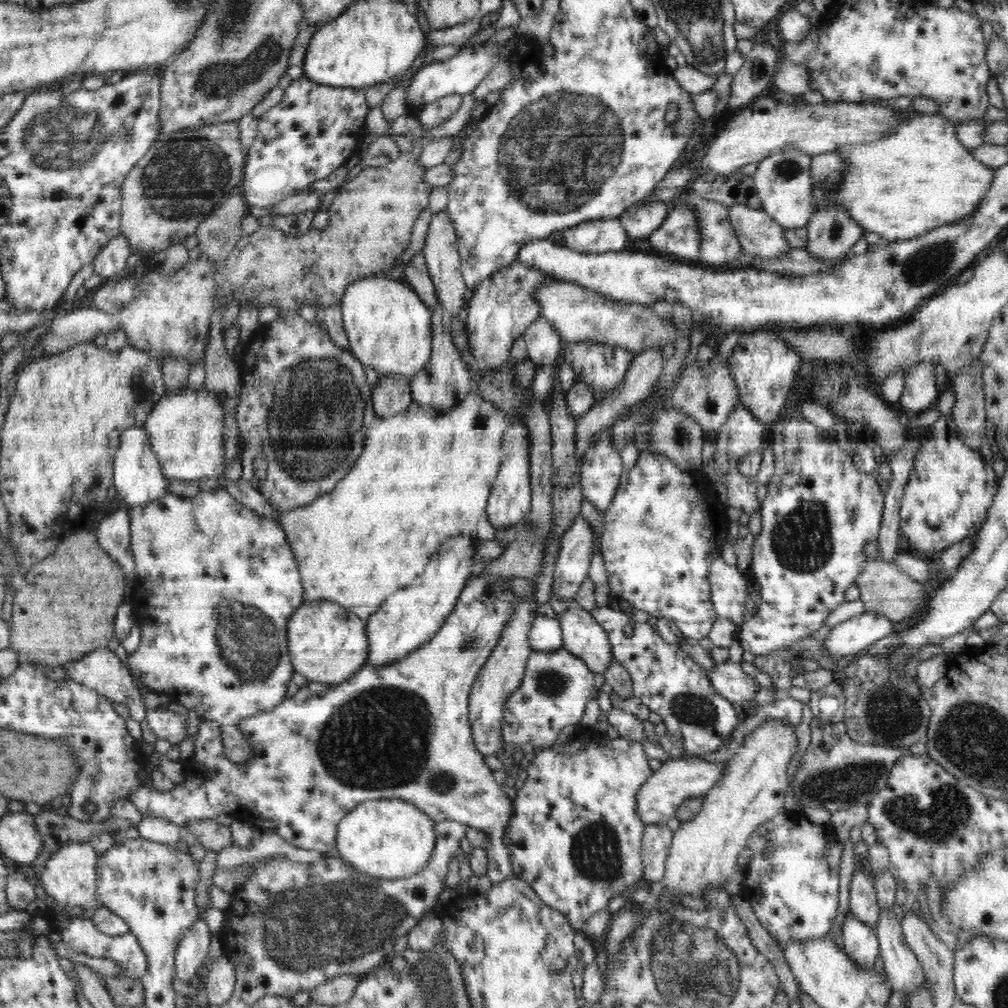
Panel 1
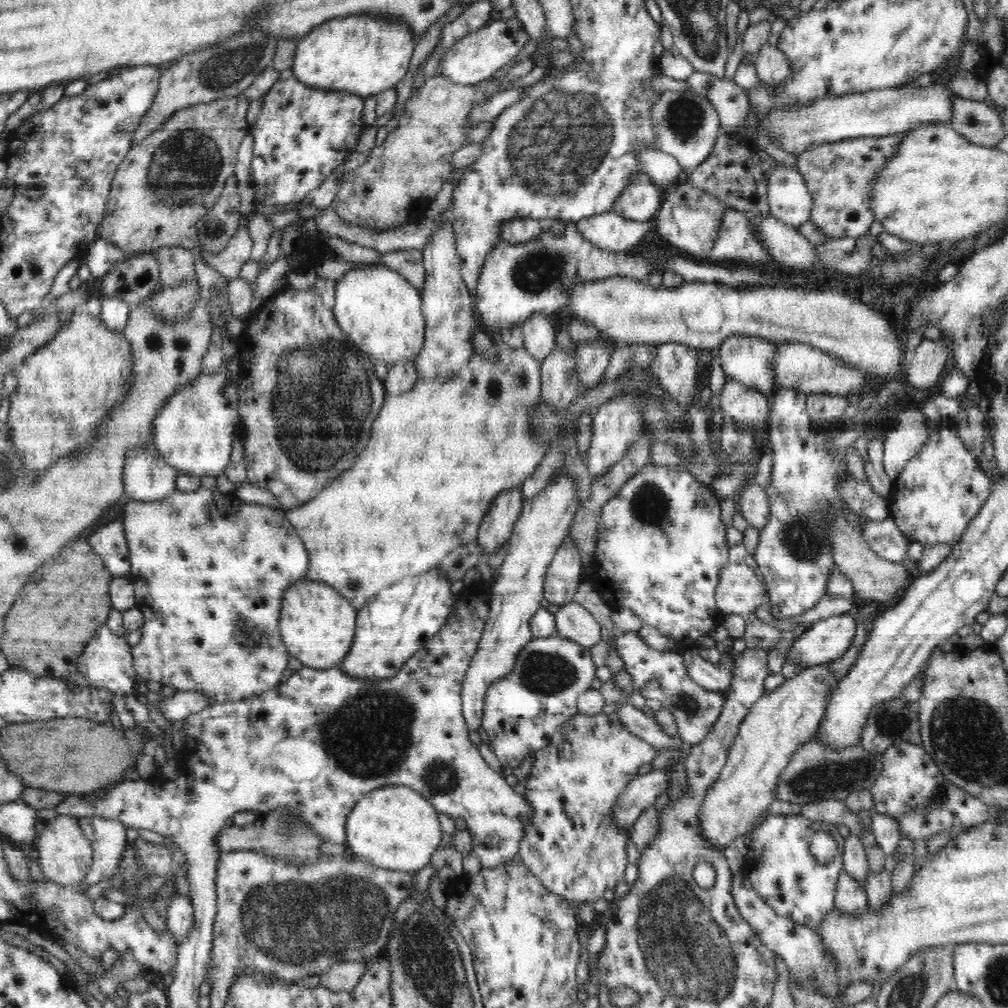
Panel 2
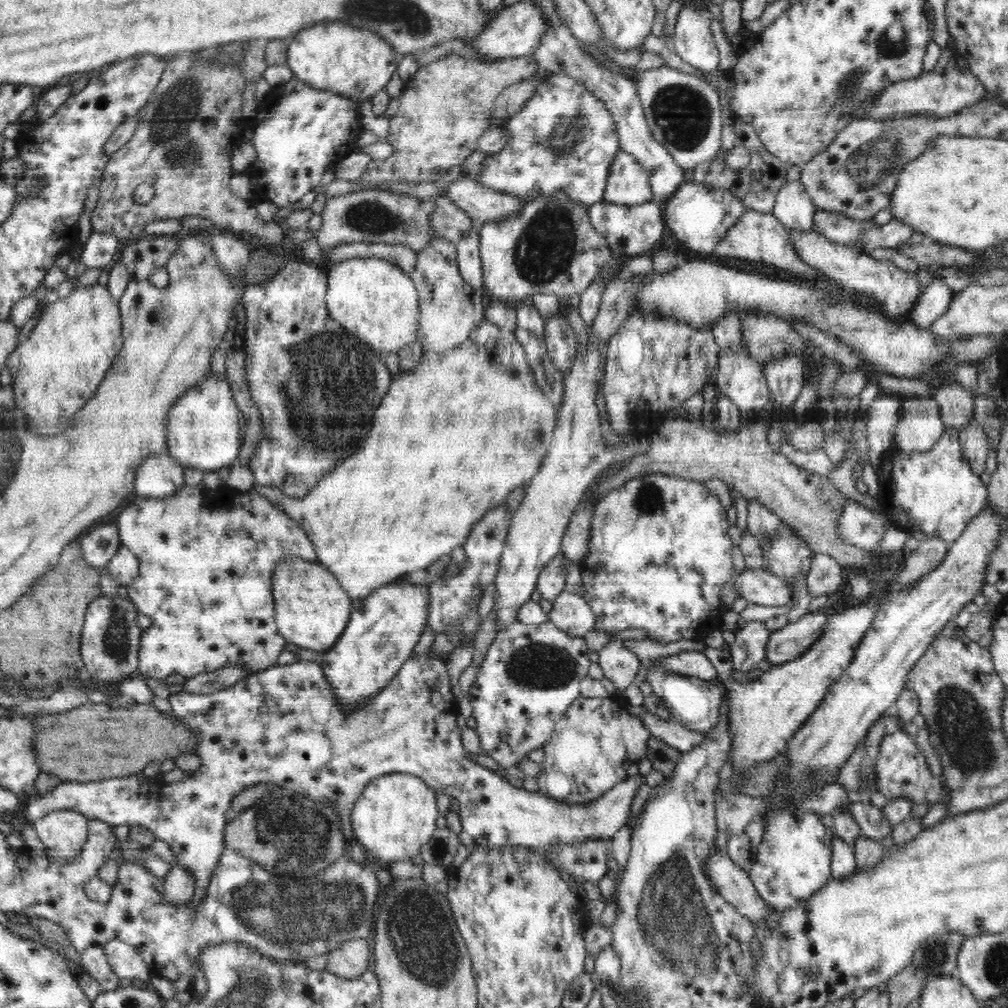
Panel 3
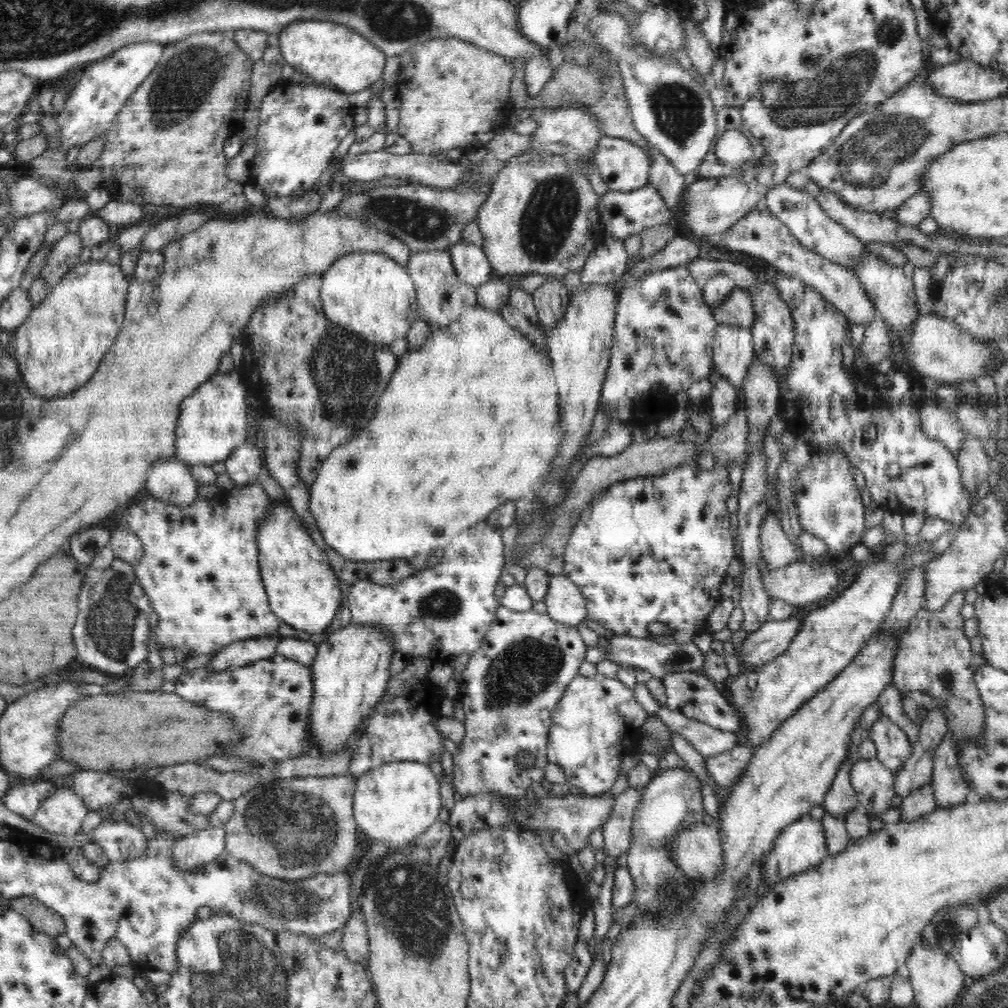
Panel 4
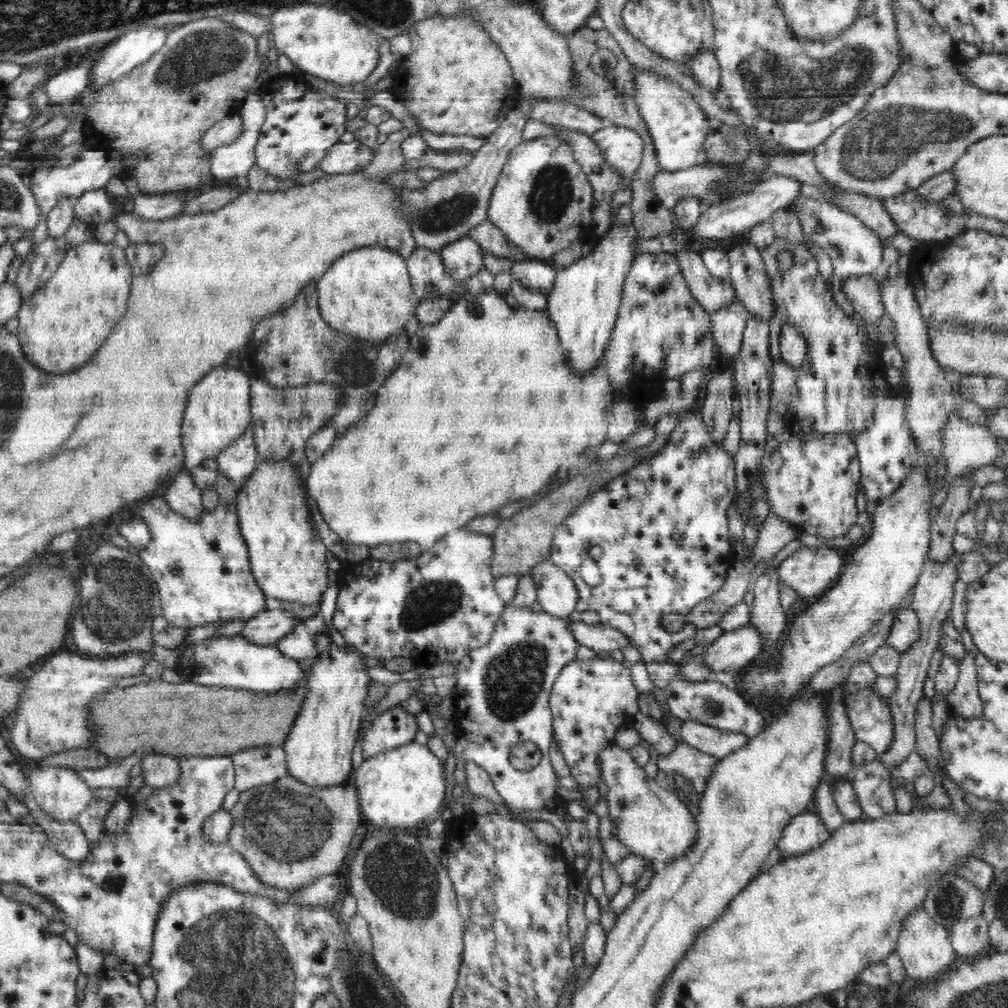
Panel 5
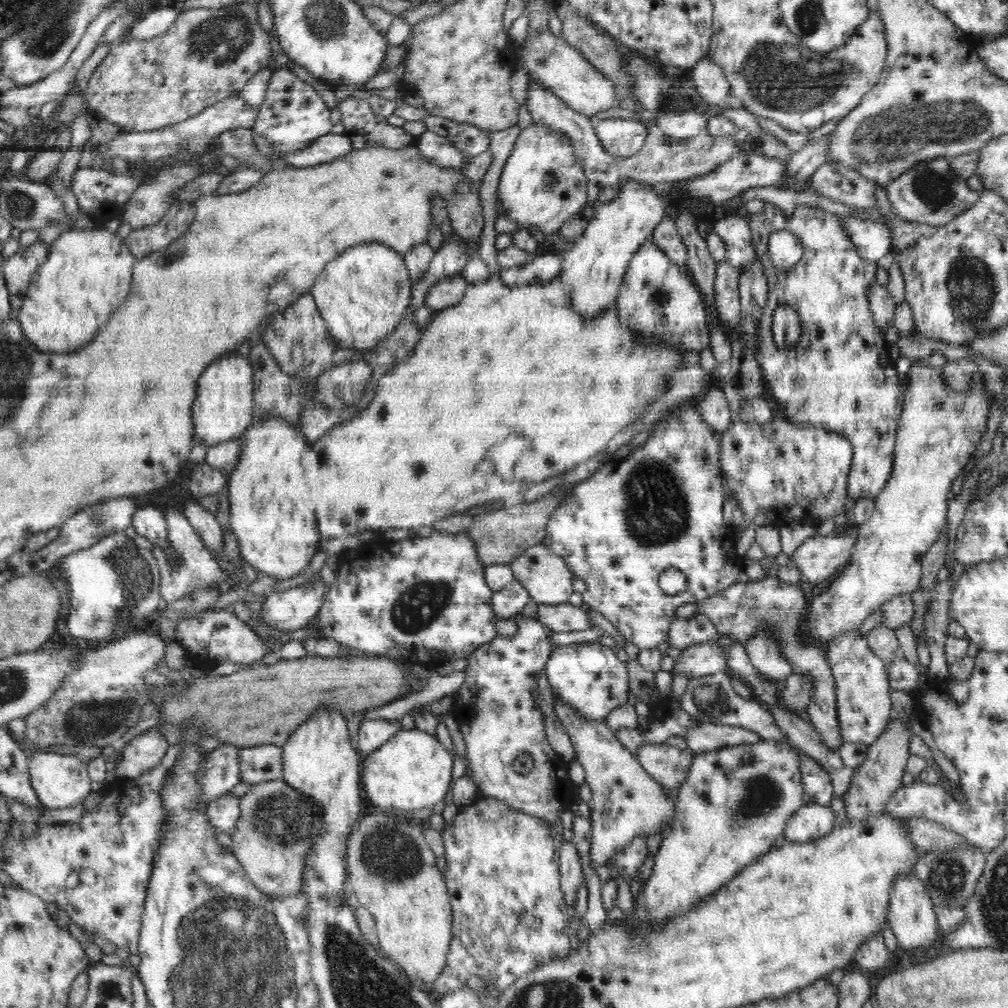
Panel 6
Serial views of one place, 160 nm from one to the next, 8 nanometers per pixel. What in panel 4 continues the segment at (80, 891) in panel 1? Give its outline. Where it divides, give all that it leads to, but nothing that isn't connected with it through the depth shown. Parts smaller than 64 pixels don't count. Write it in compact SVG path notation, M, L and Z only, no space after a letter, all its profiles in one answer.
M57 787L43 798L34 816L34 824L65 842L81 840L79 831L89 810L78 793L70 787Z

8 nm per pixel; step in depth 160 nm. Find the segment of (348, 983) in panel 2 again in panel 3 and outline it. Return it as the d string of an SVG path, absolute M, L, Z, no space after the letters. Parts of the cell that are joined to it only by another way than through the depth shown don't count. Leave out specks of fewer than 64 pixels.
M352 939L339 944L329 952L327 965L330 973L353 979L367 971L370 962L370 946L366 939Z

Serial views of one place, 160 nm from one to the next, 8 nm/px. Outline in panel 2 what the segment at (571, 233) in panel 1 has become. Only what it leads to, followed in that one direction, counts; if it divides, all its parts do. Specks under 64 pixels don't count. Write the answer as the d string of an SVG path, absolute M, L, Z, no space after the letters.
M614 211L596 214L575 224L584 239L592 241L592 245L602 250L623 253L638 247L640 240L644 240L644 236L654 230L654 219L635 222L624 219Z

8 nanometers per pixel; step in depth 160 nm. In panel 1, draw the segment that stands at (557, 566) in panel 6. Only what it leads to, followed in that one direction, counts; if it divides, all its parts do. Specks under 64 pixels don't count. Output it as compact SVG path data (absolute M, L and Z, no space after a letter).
M571 606L558 615L563 648L578 656L593 674L605 674L613 658L608 634L600 627L590 611Z

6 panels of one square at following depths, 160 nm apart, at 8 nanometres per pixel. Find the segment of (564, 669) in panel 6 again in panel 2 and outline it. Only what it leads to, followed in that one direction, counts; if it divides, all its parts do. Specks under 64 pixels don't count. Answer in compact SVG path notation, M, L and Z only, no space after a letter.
M576 713L556 730L548 746L535 751L533 769L527 777L523 794L532 805L532 818L524 828L524 838L517 856L548 891L571 904L594 905L606 890L614 889L617 882L624 881L630 831L615 825L611 818L612 807L627 784L639 775L639 768L651 763L657 754L657 747L630 734L626 725L622 725L619 720L610 722L610 717L604 713Z

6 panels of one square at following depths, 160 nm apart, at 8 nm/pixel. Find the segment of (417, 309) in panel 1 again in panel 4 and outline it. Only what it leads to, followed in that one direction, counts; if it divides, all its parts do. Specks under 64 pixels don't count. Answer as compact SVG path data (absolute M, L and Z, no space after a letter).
M361 252L361 253L352 253L349 255L344 255L340 257L336 262L333 262L328 268L328 270L323 272L322 285L320 288L320 296L323 302L323 311L326 315L326 318L329 318L332 322L339 324L340 326L345 326L350 329L352 332L362 335L365 339L368 339L370 342L374 342L379 345L389 346L392 342L397 341L398 339L404 339L407 336L407 332L411 327L411 324L418 319L417 313L417 298L414 282L408 273L408 269L405 266L400 265L390 258L387 254L375 253L375 252Z

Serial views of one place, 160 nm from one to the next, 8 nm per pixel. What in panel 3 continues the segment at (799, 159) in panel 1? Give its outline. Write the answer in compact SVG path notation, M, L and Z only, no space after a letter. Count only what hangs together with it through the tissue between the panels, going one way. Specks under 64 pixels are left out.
M801 180L786 182L776 194L773 216L788 230L814 231L816 212Z

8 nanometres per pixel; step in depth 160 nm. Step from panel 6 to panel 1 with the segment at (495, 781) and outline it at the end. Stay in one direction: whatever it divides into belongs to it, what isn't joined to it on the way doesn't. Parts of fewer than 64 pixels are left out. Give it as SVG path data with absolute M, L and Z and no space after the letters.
M564 648L554 652L532 652L520 688L510 694L503 708L501 733L505 742L511 740L519 745L529 742L537 749L551 747L563 728L579 726L596 686L594 677L583 660Z

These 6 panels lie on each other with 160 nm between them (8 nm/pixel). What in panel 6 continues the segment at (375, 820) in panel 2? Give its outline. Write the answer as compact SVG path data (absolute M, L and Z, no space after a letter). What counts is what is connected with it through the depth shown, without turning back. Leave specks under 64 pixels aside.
M416 727L400 729L395 736L389 738L382 746L379 746L371 754L362 756L361 774L362 784L369 803L372 803L377 812L386 814L405 815L407 810L430 808L444 800L445 794L452 784L452 769L454 755L440 744L436 735L424 732Z

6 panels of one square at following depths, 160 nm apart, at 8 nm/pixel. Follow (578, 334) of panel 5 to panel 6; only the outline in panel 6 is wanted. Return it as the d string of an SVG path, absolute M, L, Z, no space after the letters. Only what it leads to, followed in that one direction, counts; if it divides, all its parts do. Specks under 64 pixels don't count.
M644 182L620 186L616 198L599 204L582 236L562 252L560 276L563 276L572 311L578 317L586 321L593 319L617 302L628 263L639 246L652 238L652 231L666 218L666 207L664 198Z

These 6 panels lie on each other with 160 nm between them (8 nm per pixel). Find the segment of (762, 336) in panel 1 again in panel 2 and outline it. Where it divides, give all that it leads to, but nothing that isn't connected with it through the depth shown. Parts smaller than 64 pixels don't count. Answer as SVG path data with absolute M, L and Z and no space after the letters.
M732 335L722 341L717 350L720 353L720 360L725 376L728 379L734 379L762 391L768 400L771 400L776 392L774 384L774 343L766 340L764 337L755 337L748 335Z

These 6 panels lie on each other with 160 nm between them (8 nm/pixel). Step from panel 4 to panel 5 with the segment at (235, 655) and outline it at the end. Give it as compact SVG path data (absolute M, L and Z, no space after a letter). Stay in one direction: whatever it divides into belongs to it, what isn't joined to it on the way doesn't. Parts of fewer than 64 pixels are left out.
M267 608L253 616L240 634L259 646L276 646L280 638L291 634L300 623L290 611Z

